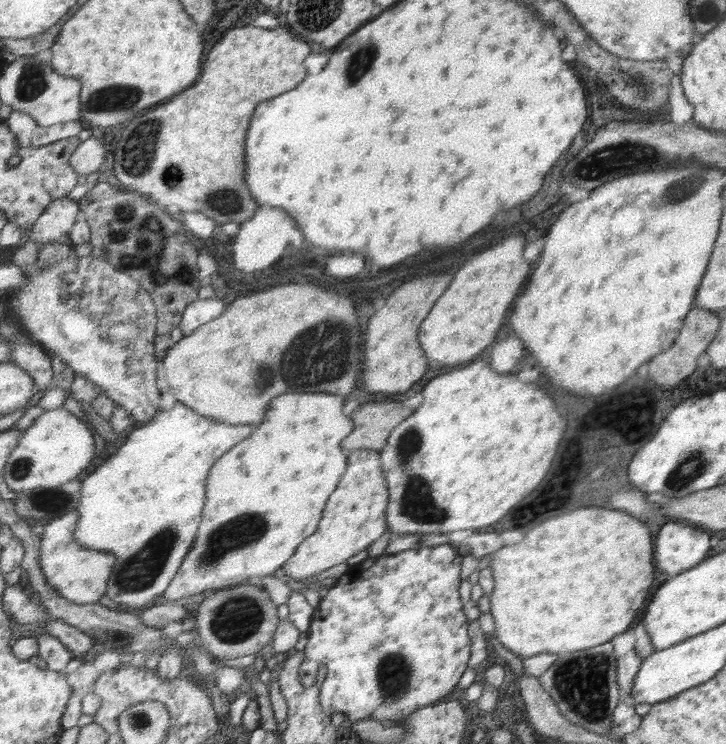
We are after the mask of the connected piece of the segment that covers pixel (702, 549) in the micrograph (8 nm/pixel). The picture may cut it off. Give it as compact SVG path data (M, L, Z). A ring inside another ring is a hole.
M682 521L666 522L656 539L656 562L668 576L700 564L710 550L710 536Z

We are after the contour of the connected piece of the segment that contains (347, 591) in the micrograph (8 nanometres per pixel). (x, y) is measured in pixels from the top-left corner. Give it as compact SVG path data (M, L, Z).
M442 544L434 547L407 549L399 554L392 554L392 556L384 556L383 554L378 558L368 558L358 564L348 566L346 572L329 588L328 593L321 598L315 608L312 622L307 630L308 640L305 649L302 651L304 661L301 662L302 665L300 666L300 678L302 678L304 686L308 687L315 682L318 666L328 666L328 676L321 689L321 706L325 713L343 712L352 724L360 719L376 719L384 722L386 726L395 726L402 717L414 713L415 710L437 703L436 698L444 698L446 694L450 694L454 690L462 672L469 667L468 658L471 658L470 622L466 614L462 612L462 602L460 602L460 594L458 594L458 586L462 580L460 578L460 562L462 562L462 558L457 554L457 550L449 544Z

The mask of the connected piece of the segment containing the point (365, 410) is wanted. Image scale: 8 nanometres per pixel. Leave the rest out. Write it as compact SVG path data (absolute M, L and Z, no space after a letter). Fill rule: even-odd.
M378 400L359 406L353 413L356 418L356 434L344 442L344 450L352 452L358 449L380 451L387 444L390 434L414 411L404 408L402 402Z

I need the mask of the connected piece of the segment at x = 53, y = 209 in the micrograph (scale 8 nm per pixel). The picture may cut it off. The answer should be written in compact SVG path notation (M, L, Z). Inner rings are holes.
M69 197L58 199L35 224L30 241L37 242L41 250L51 242L65 242L74 224L81 218L80 201Z

